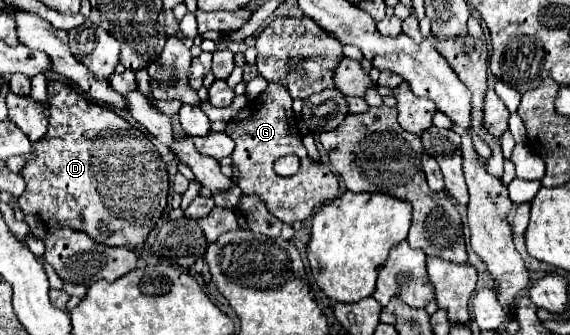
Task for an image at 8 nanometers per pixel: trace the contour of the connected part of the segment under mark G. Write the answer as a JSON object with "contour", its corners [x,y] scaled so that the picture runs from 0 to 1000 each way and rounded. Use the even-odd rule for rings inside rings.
{"contour":[[[470,251],[470,263],[453,293],[439,299],[435,316],[396,370],[393,394],[414,424],[407,496],[414,507],[414,543],[421,567],[428,579],[456,585],[467,603],[467,621],[488,657],[502,669],[530,663],[544,651],[561,615],[593,585],[593,531],[579,496],[568,484],[551,484],[540,466],[523,394],[512,293],[502,263],[495,263],[495,251]],[[498,460],[519,460],[526,472],[526,507],[516,525],[488,525],[481,513],[481,484]]]}

